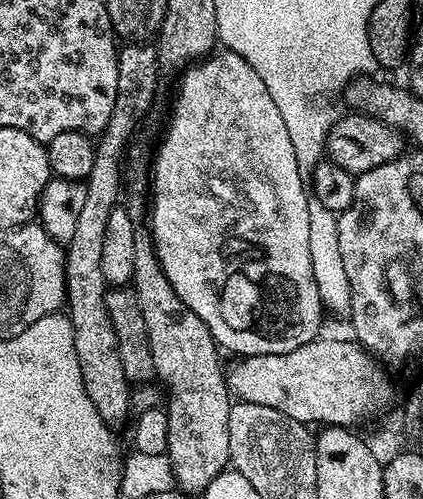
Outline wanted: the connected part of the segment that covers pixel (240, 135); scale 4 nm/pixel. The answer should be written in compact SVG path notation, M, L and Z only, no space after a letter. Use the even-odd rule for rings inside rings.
M222 51L219 57L214 56L207 56L181 74L182 86L179 87L178 98L174 101L170 126L158 145L158 154L152 157L152 208L148 213L148 232L154 242L154 254L158 257L164 275L168 275L168 283L172 283L176 295L180 295L182 302L192 311L196 311L196 315L200 315L215 342L223 350L231 349L238 353L234 355L242 357L296 351L319 336L318 328L322 325L322 313L324 314L322 294L317 287L312 254L309 251L308 189L300 179L295 152L292 151L283 116L268 95L264 79L257 75L245 59L234 52Z

